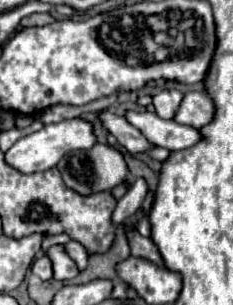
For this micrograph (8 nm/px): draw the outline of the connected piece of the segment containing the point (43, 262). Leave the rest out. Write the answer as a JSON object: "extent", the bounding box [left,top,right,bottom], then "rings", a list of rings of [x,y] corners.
{"extent":[31,255,53,281],"rings":[[[39,255],[39,257],[33,261],[31,271],[33,271],[33,275],[37,275],[37,277],[43,279],[43,281],[53,279],[53,267],[51,267],[49,255]]]}

